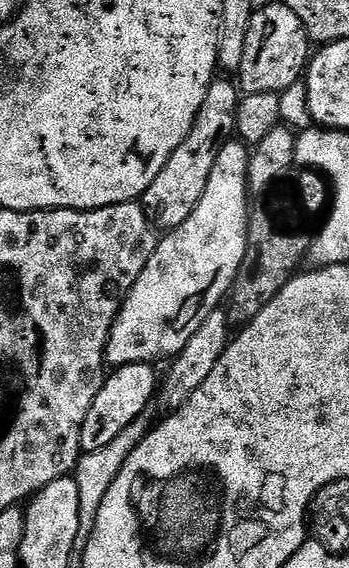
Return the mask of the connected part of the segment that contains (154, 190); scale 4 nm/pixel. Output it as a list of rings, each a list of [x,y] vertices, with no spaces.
[[[210,95],[203,99],[203,107],[199,107],[199,115],[195,115],[192,131],[175,147],[169,162],[155,175],[155,183],[147,187],[143,204],[149,214],[149,220],[161,231],[178,229],[199,207],[199,199],[203,199],[203,191],[207,191],[207,179],[211,179],[211,167],[215,167],[215,159],[219,159],[219,151],[237,132],[237,108],[241,97],[217,97]]]

